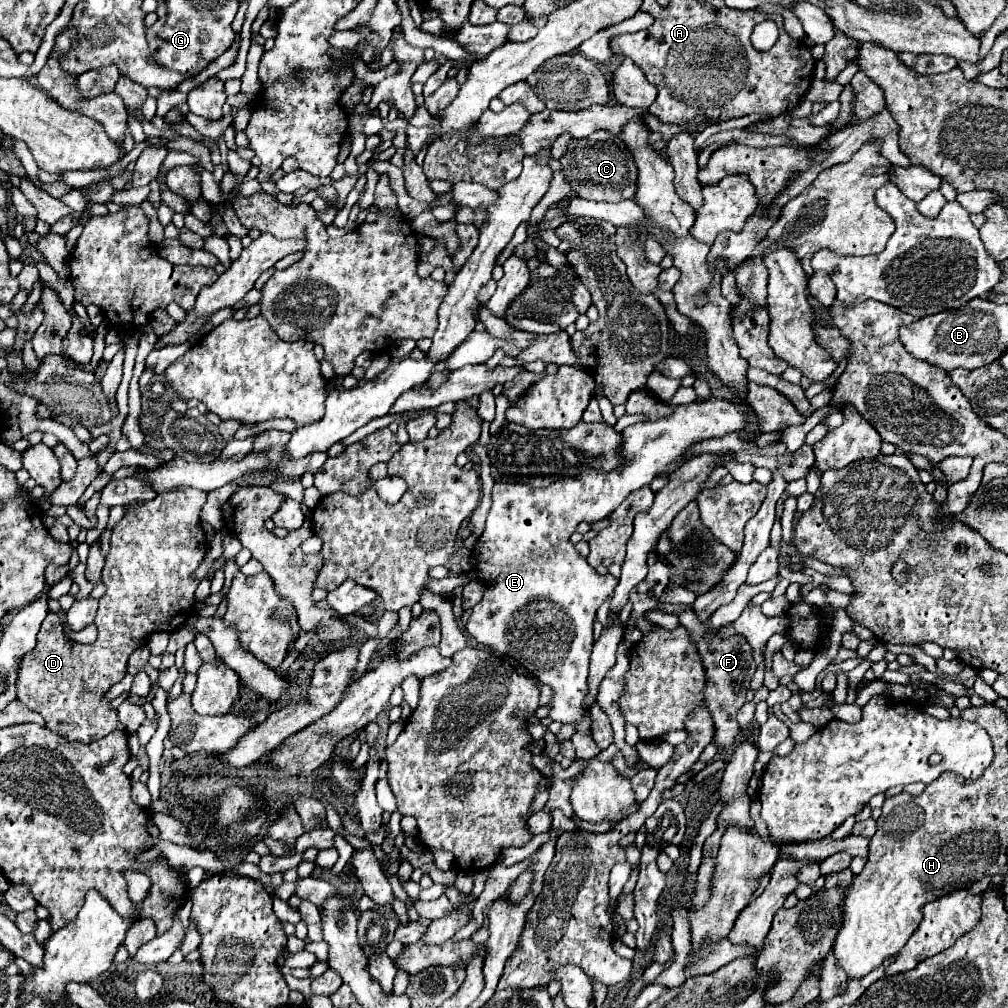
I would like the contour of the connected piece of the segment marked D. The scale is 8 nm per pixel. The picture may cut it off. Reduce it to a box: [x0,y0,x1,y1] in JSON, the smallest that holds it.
[18,488,208,742]

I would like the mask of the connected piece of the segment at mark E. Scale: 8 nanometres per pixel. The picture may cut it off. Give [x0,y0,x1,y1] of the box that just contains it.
[466,398,756,734]

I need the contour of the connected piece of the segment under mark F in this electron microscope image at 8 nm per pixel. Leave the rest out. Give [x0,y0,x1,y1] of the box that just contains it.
[698,636,756,748]

